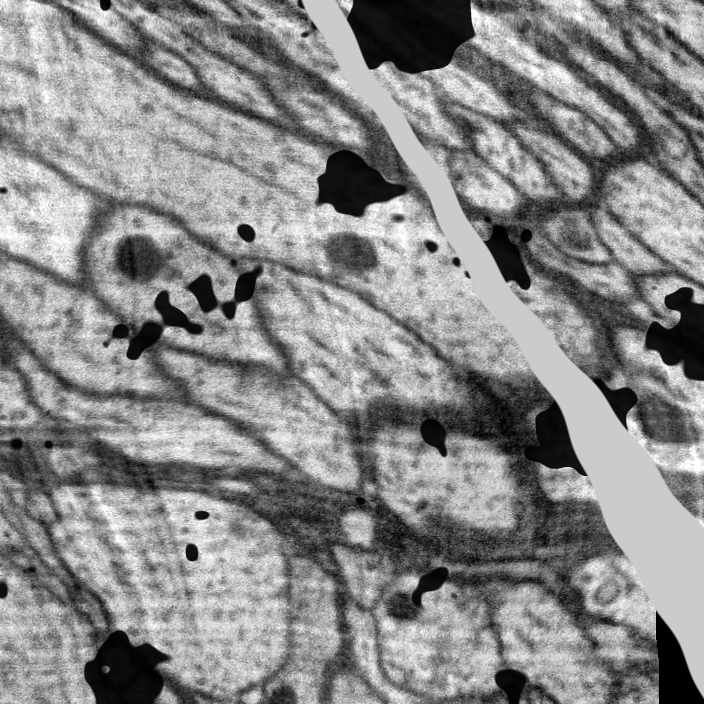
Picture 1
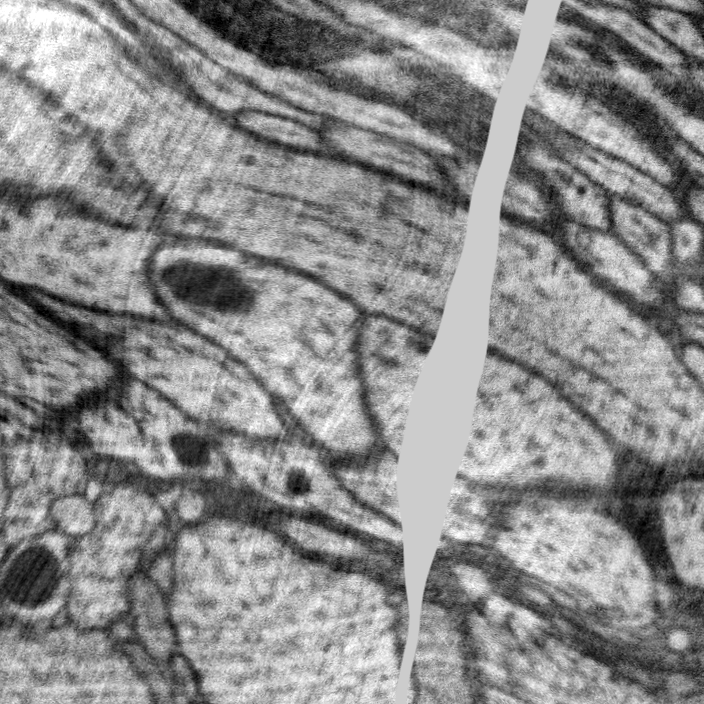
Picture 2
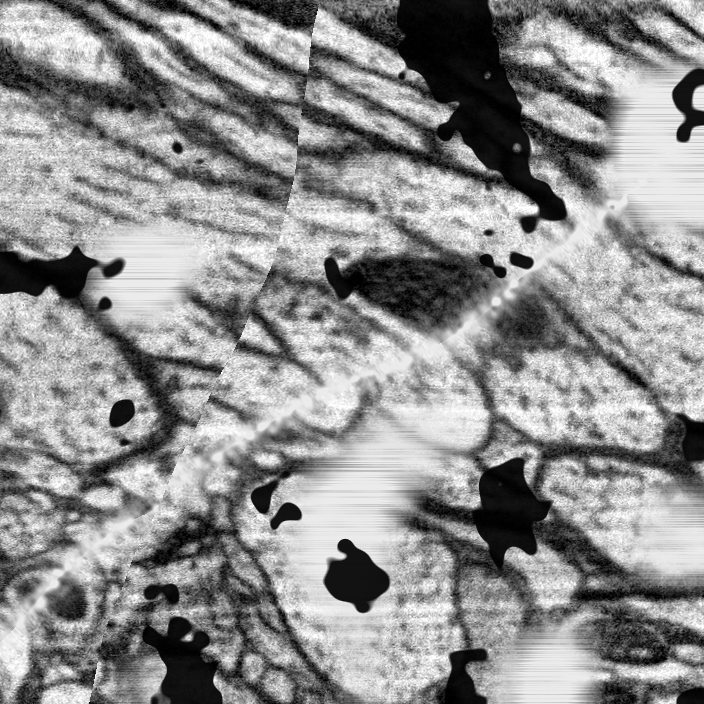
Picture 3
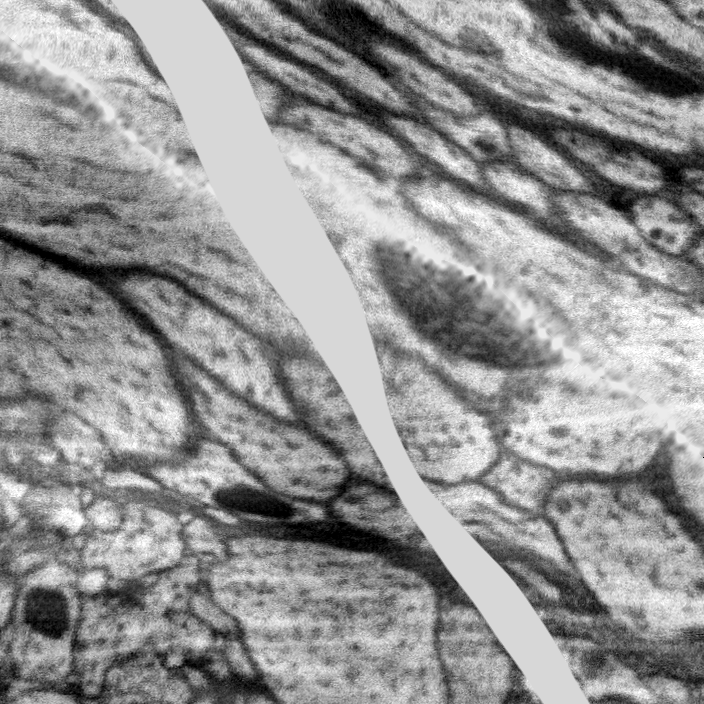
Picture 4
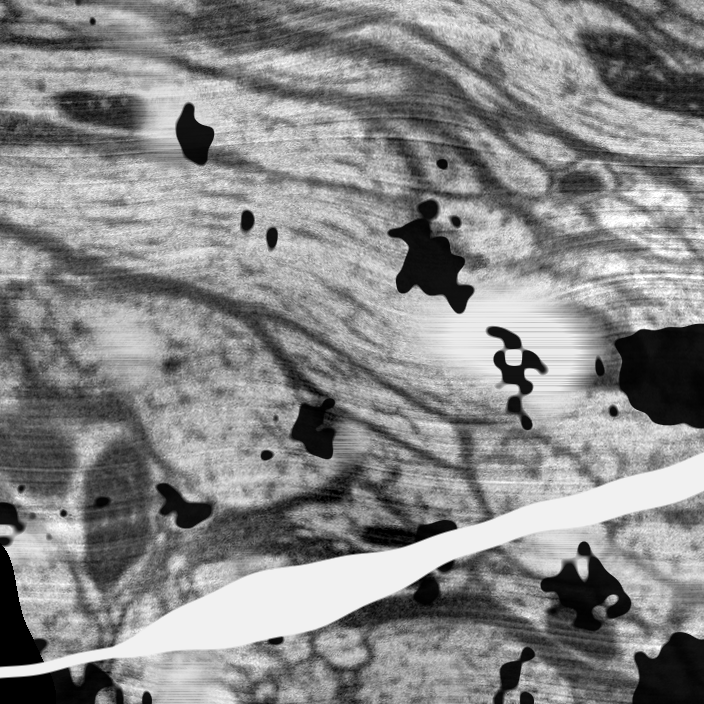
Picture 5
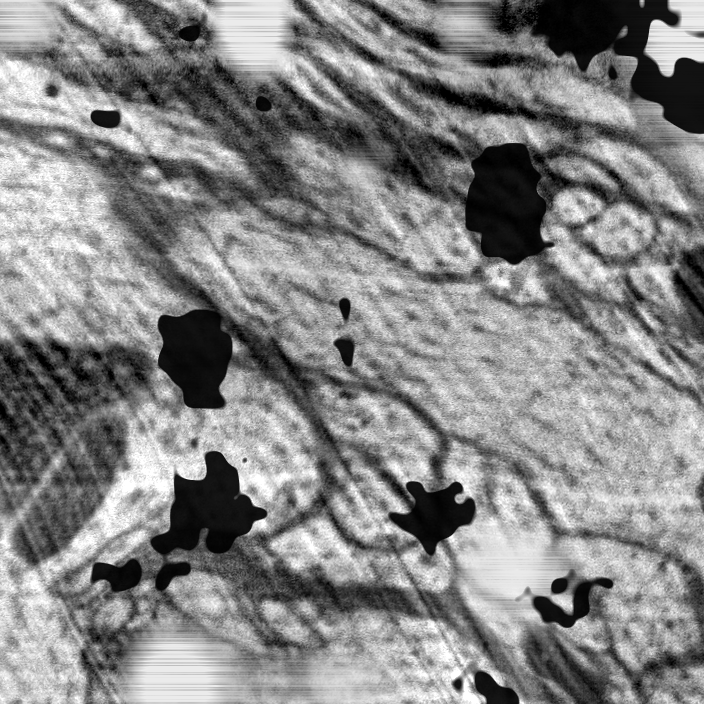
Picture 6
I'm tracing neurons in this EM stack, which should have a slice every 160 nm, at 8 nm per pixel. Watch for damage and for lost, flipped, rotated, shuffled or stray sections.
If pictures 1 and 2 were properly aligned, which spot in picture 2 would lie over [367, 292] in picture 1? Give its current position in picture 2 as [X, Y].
[501, 343]

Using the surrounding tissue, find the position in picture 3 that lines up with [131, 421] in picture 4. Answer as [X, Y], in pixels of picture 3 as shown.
[126, 451]

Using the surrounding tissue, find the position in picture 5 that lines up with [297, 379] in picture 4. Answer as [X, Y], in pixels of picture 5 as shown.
[418, 403]

